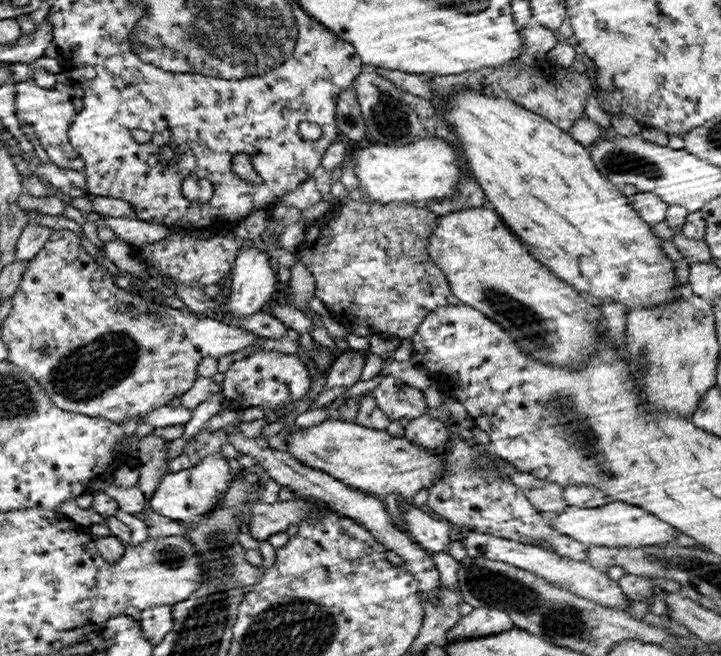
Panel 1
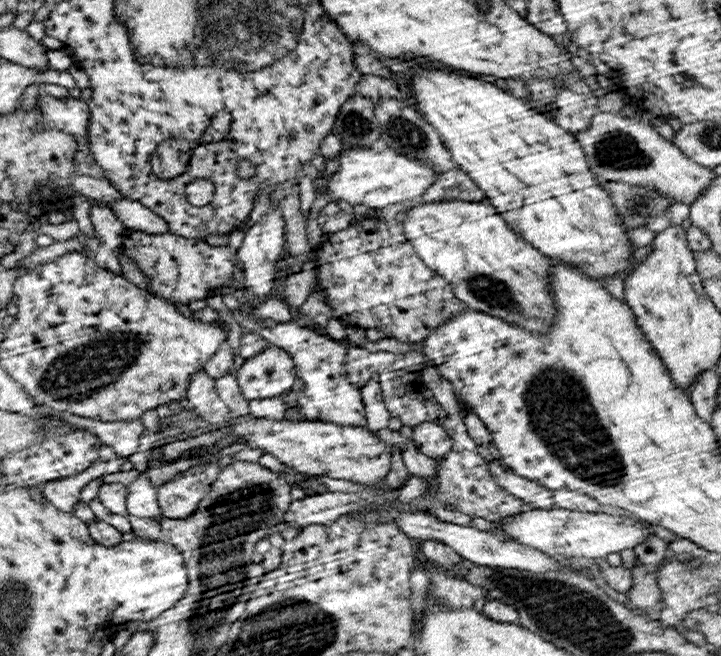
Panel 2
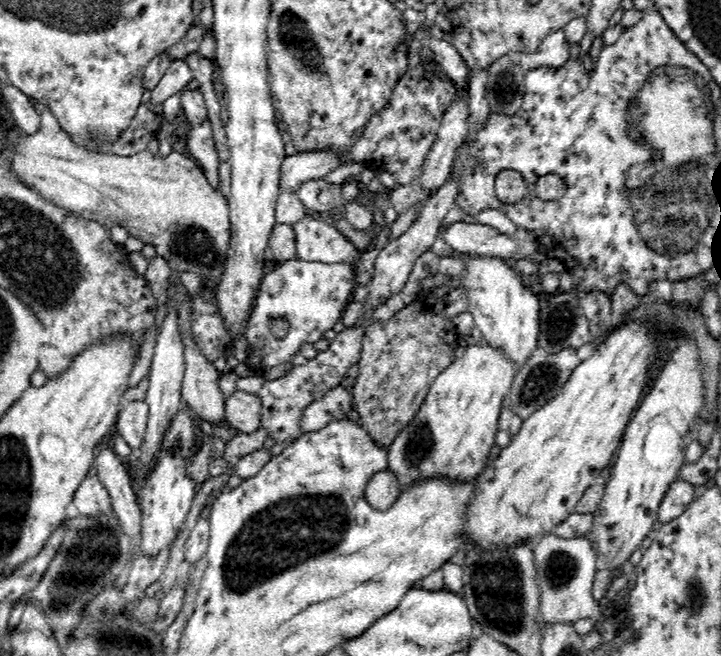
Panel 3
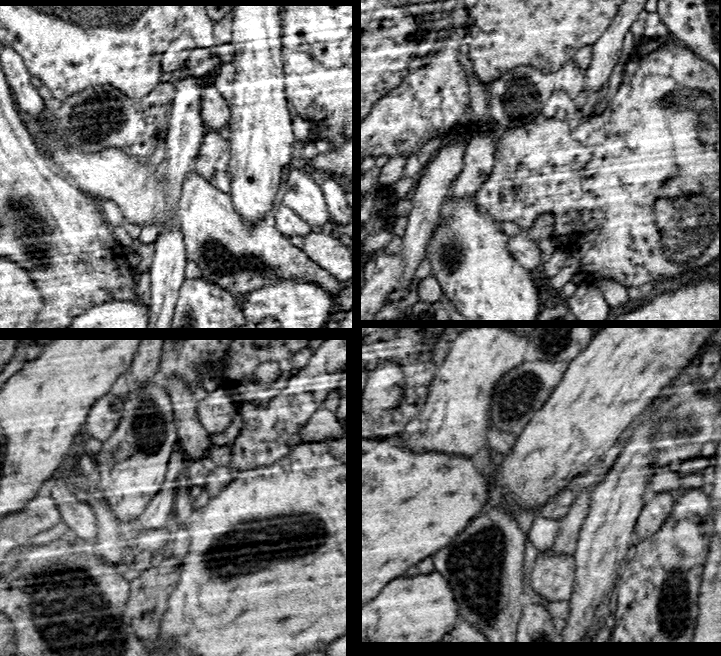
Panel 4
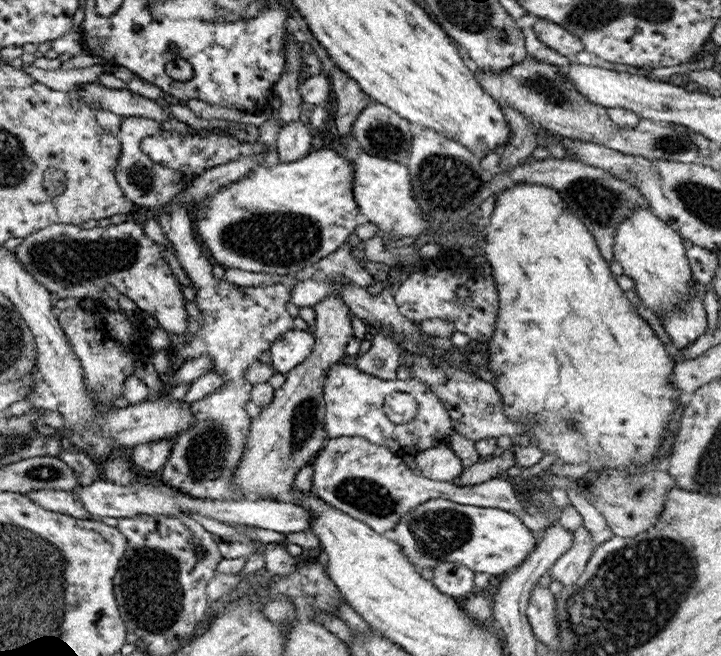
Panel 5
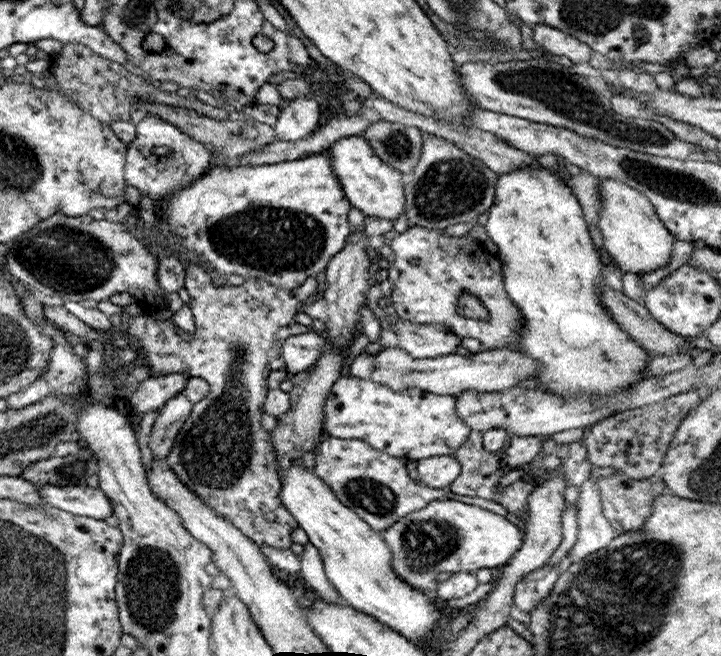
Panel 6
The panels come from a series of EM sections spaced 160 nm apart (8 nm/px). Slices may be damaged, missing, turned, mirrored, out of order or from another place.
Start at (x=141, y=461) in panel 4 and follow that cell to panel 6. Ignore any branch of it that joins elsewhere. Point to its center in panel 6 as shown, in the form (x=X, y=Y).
(x=447, y=536)

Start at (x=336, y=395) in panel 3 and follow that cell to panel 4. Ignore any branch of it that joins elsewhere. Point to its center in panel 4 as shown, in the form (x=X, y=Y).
(x=322, y=423)

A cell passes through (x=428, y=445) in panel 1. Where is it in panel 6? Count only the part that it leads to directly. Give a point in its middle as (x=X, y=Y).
(x=435, y=472)

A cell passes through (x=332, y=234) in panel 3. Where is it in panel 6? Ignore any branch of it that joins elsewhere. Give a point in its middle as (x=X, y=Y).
(x=300, y=352)

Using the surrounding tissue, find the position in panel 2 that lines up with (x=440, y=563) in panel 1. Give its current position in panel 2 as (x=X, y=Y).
(x=439, y=563)

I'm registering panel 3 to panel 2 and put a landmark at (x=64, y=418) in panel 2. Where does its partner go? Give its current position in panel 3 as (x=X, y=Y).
(x=256, y=36)

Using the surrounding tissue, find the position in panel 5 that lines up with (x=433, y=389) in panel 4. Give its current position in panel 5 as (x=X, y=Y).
(x=434, y=255)

